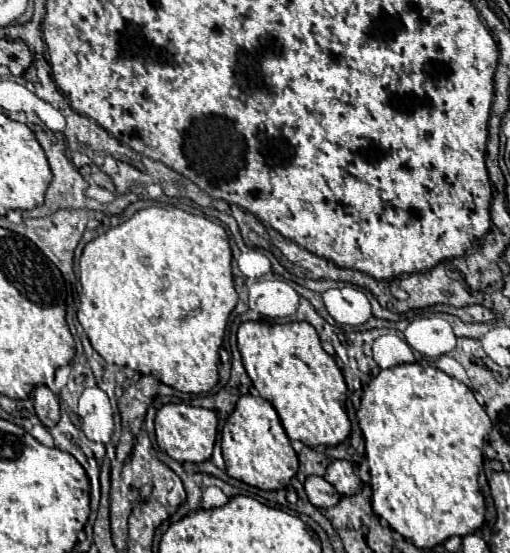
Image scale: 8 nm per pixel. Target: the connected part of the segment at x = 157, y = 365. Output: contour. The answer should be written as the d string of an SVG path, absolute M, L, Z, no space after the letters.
M176 206L138 210L132 218L108 228L84 246L80 256L82 296L78 320L92 348L106 362L154 376L186 394L206 394L218 382L218 350L224 340L226 320L238 304L230 264L232 250L220 224Z

